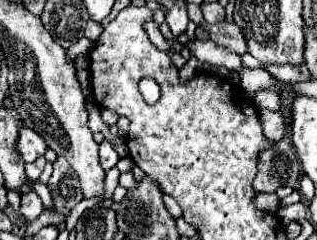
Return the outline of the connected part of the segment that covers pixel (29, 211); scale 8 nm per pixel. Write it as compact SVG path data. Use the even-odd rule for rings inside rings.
M34 190L22 194L22 206L20 206L20 210L22 210L22 214L24 214L28 220L36 220L36 218L42 214L42 210L44 210L40 196L38 196Z

